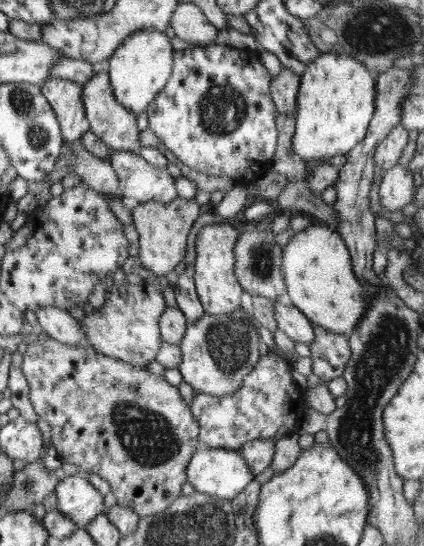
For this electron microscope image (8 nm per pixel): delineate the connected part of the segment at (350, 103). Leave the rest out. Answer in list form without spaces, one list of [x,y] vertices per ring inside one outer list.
[[[343,52],[321,53],[300,77],[292,151],[305,161],[347,154],[369,128],[376,105],[376,78],[361,61]]]

